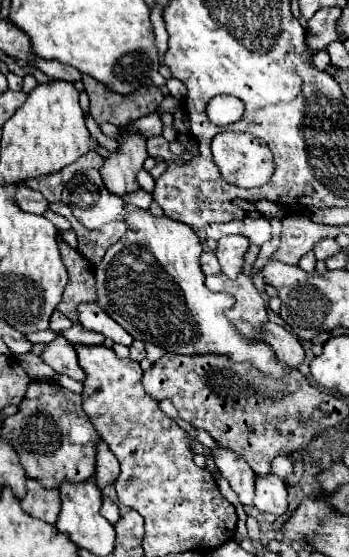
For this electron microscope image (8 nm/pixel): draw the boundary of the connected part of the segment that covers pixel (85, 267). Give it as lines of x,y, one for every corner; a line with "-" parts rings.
58,238
58,248
70,276
62,302
58,304
58,310
74,324
78,324
78,306
96,300
94,270
92,264
76,248
70,248
62,238

